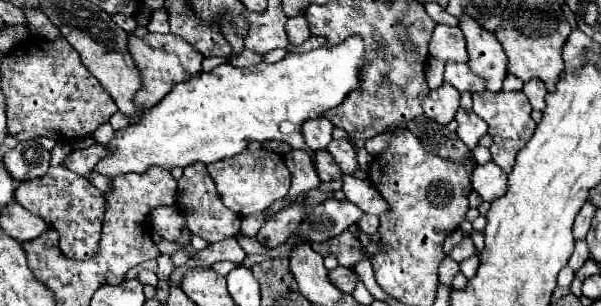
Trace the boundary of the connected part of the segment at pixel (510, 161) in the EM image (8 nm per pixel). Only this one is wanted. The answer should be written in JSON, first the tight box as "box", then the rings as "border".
{"box":[474,91,536,173],"border":[[[482,91],[482,93],[474,93],[474,111],[488,123],[488,135],[492,137],[492,161],[504,169],[504,173],[510,173],[512,165],[514,165],[514,157],[516,153],[528,143],[528,139],[532,137],[536,123],[530,117],[530,103],[526,99],[526,95],[522,91],[498,91],[498,93],[490,93],[490,91]]]}

